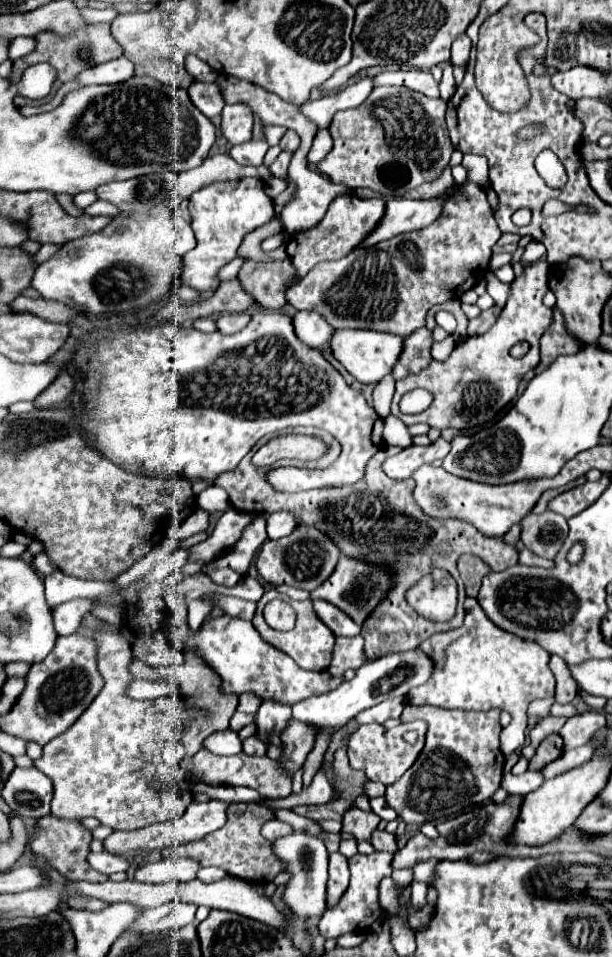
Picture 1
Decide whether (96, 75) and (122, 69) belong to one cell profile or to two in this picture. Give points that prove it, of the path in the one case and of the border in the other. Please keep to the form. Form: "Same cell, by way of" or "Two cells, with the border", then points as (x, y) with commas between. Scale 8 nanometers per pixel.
Same cell, by way of (110, 75)

